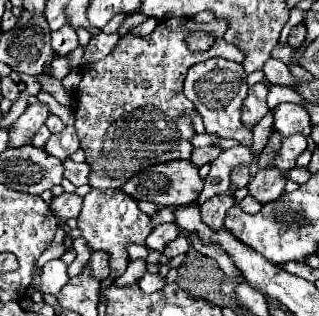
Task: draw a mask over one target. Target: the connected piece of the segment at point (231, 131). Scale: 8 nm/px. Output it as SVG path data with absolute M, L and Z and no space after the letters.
M209 58L189 68L185 78L185 96L193 100L197 112L201 114L207 132L219 134L223 138L235 138L243 146L251 146L253 134L241 124L241 106L247 96L247 74L241 64L225 58Z

